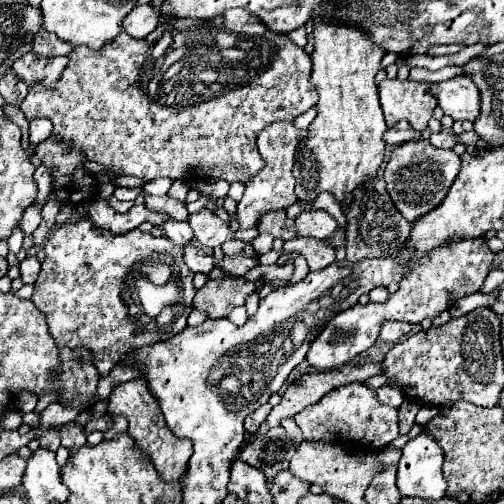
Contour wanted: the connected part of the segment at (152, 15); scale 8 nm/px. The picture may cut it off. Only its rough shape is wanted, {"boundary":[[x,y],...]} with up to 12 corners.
{"boundary":[[151,5],[135,7],[123,19],[123,33],[143,39],[159,25]]}

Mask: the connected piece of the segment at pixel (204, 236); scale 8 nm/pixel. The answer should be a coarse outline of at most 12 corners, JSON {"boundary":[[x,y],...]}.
{"boundary":[[201,209],[189,225],[203,247],[215,249],[233,231],[213,211]]}

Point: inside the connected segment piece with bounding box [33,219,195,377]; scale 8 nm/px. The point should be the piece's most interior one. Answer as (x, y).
(86, 286)

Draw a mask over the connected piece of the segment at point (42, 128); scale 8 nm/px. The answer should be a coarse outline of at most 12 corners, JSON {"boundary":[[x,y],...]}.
{"boundary":[[33,119],[29,123],[29,141],[39,145],[51,135],[51,121]]}

